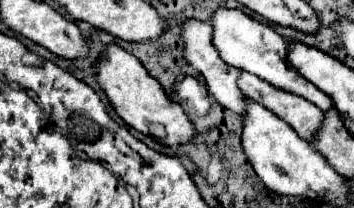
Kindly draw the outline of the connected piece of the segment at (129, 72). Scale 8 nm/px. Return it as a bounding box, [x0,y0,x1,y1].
[96,44,198,146]

